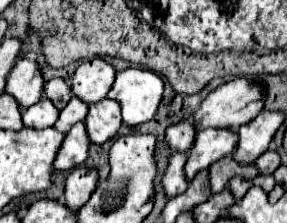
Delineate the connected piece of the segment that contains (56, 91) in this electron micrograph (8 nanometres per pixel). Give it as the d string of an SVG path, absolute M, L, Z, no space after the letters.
M63 78L47 80L45 86L43 86L43 96L49 98L53 102L53 106L57 106L57 110L65 108L65 104L73 98L73 94L69 90L69 84Z

